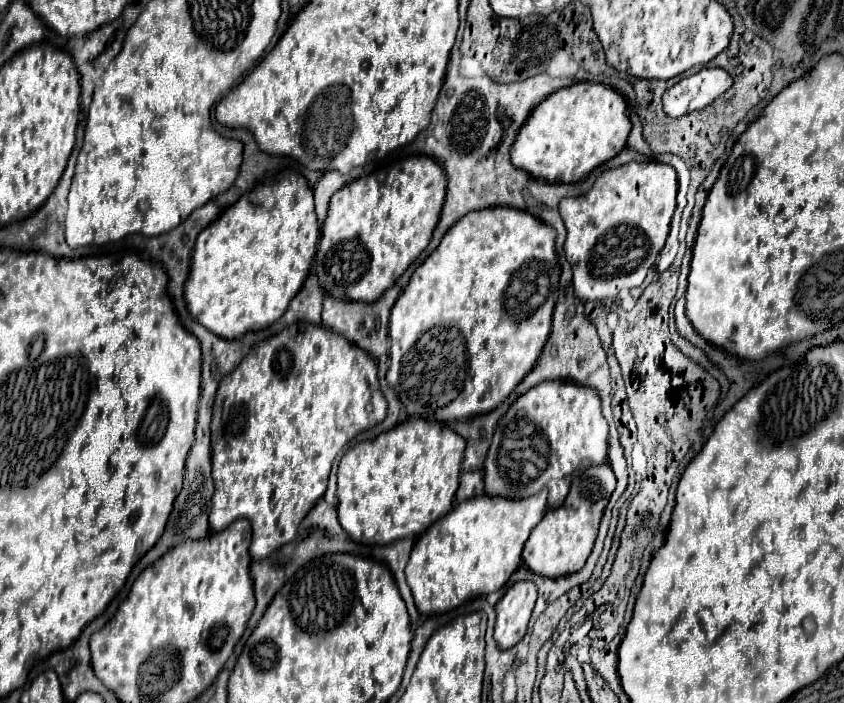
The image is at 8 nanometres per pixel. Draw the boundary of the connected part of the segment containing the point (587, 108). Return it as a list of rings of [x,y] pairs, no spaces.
[[[575,82],[535,106],[511,146],[511,162],[547,182],[577,182],[615,158],[625,148],[629,132],[627,102],[617,90],[599,82]]]

